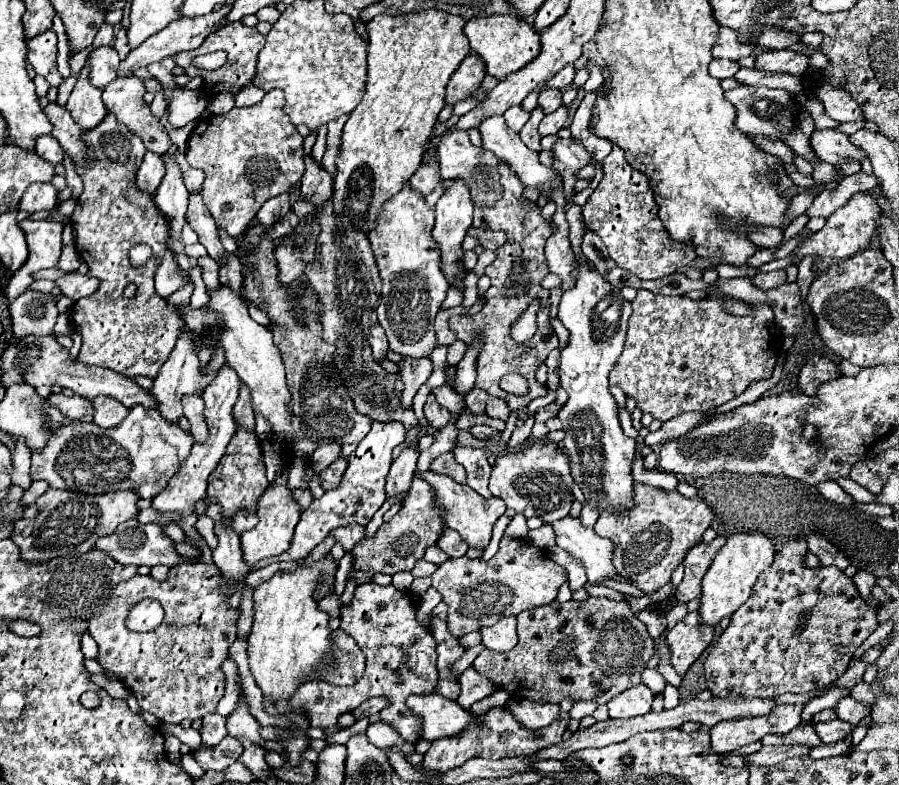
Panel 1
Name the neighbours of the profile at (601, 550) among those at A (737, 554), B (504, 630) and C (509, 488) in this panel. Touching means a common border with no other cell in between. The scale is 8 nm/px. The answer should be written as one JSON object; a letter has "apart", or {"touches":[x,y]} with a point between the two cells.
{"A":"apart","B":"apart","C":{"touches":[560,518]}}

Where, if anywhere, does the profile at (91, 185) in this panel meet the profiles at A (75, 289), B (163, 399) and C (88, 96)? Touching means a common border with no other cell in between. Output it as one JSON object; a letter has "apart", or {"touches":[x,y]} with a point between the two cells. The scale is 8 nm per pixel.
{"A":{"touches":[94,291]},"B":{"touches":[170,353]},"C":{"touches":[96,125]}}

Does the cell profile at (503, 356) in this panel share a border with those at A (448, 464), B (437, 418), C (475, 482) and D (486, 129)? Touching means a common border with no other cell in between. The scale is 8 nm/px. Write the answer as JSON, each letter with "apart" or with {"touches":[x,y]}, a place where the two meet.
{"A":"apart","B":"apart","C":"apart","D":{"touches":[513,173]}}

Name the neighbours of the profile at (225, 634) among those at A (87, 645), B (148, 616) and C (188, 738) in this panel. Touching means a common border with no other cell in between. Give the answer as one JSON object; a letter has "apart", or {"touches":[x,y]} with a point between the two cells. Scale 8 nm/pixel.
{"A":{"touches":[95,642]},"B":{"touches":[160,606]},"C":{"touches":[171,723]}}

